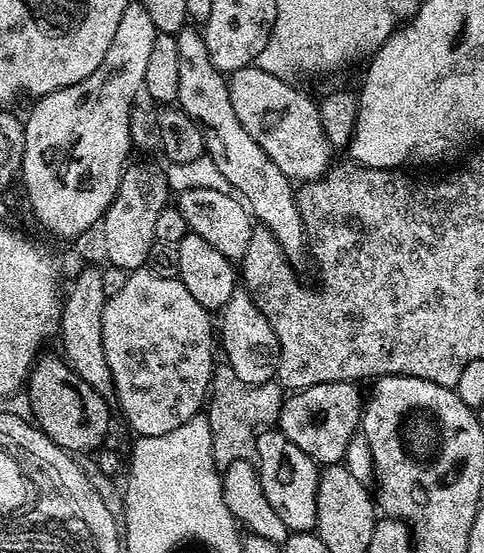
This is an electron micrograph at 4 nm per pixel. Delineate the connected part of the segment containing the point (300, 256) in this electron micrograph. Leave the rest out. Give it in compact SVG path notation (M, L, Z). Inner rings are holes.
M195 26L180 28L175 41L177 42L177 108L199 125L203 132L205 154L211 159L213 166L221 170L221 175L227 179L228 185L245 201L252 217L275 235L276 242L287 255L287 261L292 268L302 269L302 264L308 263L309 249L307 235L301 222L301 210L295 201L296 189L293 187L293 181L285 174L281 174L281 170L277 170L277 162L273 162L273 158L269 158L269 154L265 154L265 150L261 150L261 146L257 146L253 138L249 138L245 126L241 126L241 121L233 111L233 102L229 98L228 77L215 69L213 62L210 61L202 31Z

